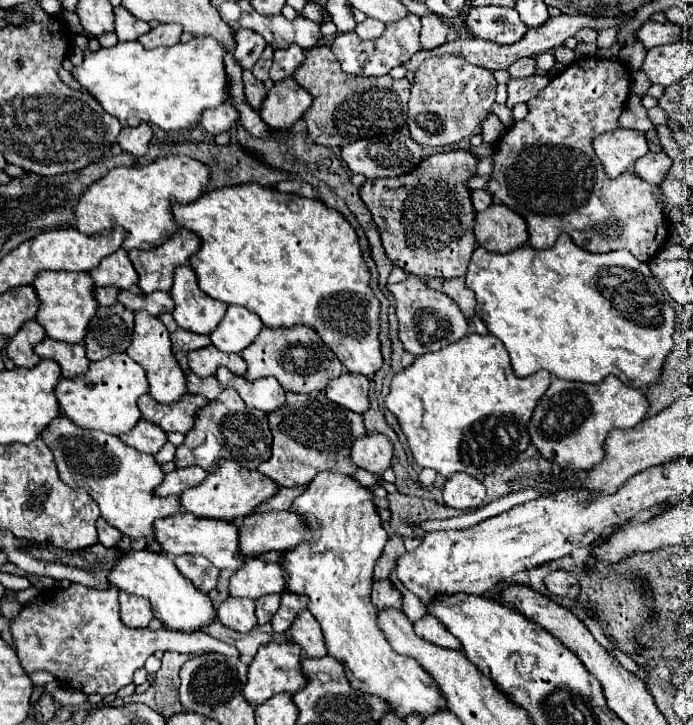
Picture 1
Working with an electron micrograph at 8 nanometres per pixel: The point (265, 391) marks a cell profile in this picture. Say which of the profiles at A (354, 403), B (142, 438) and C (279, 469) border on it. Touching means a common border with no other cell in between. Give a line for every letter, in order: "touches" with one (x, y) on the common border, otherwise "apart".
A: apart
B: apart
C: touches (280, 406)

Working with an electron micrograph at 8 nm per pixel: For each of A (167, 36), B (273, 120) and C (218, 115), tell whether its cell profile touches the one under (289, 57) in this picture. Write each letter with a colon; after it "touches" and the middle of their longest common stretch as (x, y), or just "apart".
A: apart
B: touches (284, 79)
C: apart

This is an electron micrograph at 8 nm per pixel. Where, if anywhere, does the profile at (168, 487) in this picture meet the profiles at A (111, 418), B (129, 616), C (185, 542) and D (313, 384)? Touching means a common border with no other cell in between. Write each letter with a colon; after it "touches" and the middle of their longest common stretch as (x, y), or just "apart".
A: apart
B: apart
C: apart
D: apart

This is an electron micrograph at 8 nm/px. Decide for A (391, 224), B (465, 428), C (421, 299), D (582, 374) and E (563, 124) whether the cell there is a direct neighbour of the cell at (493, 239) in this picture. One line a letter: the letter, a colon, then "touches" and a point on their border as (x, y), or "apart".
A: touches (473, 229)
B: apart
C: apart
D: touches (500, 252)
E: touches (516, 213)

